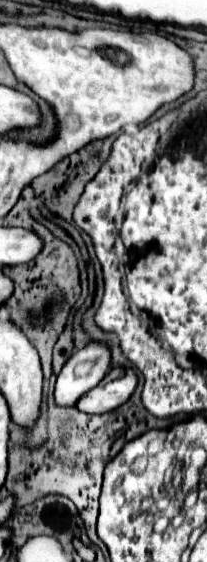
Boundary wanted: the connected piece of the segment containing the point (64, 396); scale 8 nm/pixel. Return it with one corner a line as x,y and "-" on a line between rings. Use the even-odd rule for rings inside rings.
89,342
85,348
77,350
57,376
55,384
55,404
75,406
77,400
101,382
109,372
109,350
103,344

